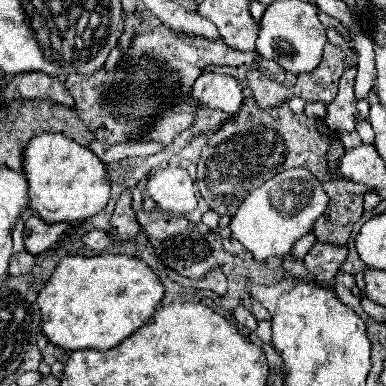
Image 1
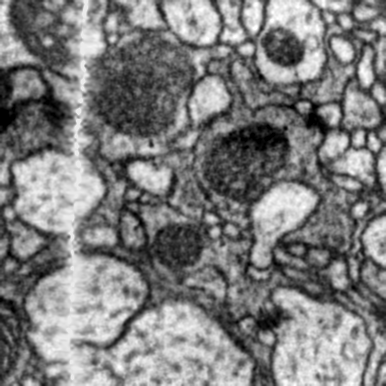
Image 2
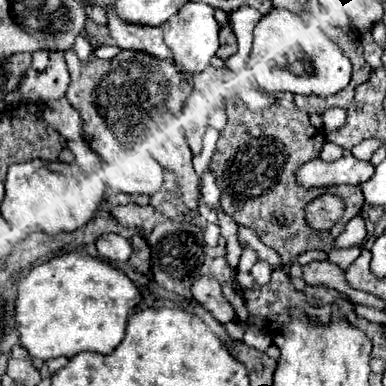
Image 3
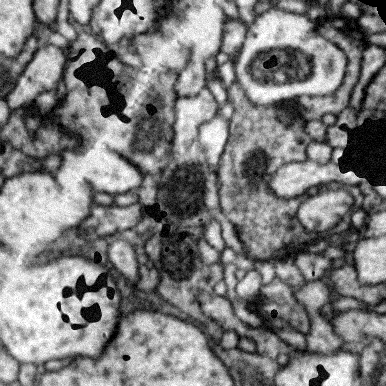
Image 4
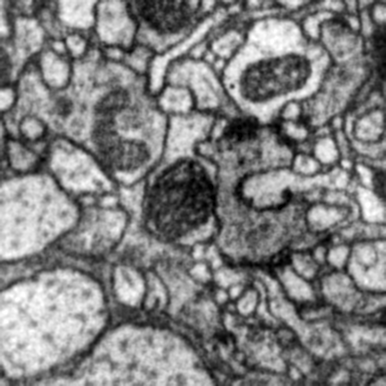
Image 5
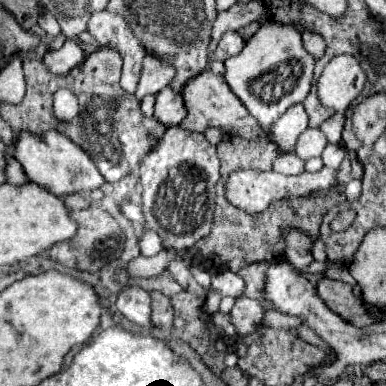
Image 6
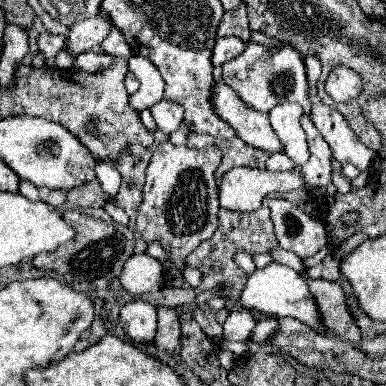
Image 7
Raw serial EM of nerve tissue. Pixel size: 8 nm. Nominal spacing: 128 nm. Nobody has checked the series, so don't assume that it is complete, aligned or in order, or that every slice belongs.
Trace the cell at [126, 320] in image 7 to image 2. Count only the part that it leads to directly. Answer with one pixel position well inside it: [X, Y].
[99, 238]

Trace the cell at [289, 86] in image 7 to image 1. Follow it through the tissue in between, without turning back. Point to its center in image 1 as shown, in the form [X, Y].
[291, 34]

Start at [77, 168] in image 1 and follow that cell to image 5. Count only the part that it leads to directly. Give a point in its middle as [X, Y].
[24, 215]

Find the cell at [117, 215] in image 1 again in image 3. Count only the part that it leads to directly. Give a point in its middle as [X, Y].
[141, 253]

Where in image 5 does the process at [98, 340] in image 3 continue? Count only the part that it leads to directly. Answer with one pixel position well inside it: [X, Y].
[37, 324]

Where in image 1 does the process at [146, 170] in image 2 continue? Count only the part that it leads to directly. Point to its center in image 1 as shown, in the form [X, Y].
[173, 189]

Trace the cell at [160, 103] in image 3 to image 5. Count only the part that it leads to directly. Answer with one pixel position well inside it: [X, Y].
[110, 112]

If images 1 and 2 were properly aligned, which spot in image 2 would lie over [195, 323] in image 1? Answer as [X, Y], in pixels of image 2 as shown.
[196, 316]

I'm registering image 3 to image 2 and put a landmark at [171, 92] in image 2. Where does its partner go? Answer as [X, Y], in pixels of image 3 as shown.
[165, 104]

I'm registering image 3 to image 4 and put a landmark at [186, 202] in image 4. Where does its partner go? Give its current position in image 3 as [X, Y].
[188, 203]

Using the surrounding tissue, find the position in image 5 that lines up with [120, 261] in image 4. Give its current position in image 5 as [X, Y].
[117, 266]

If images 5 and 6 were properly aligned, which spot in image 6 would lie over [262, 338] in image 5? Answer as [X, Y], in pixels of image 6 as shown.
[262, 338]

